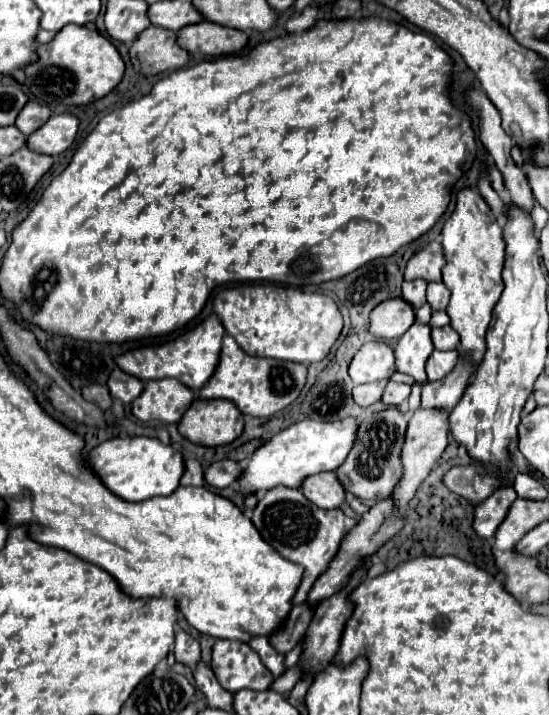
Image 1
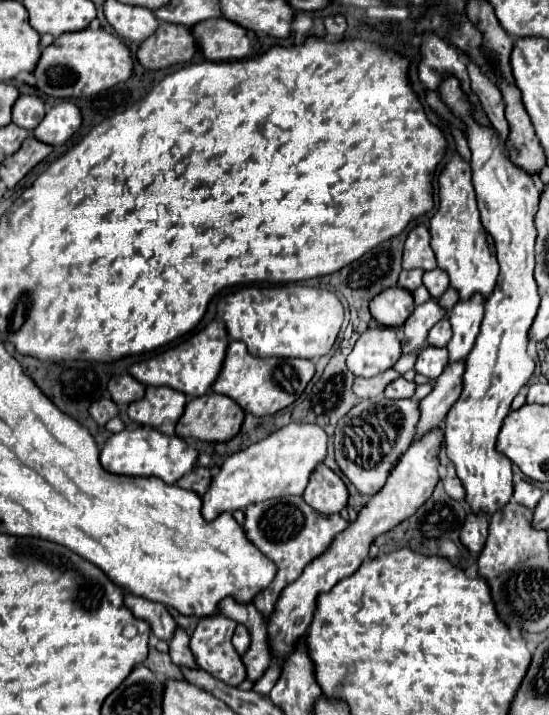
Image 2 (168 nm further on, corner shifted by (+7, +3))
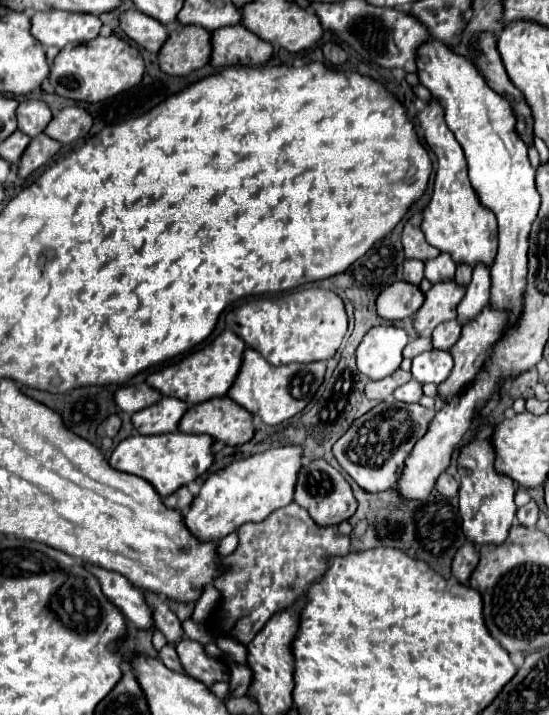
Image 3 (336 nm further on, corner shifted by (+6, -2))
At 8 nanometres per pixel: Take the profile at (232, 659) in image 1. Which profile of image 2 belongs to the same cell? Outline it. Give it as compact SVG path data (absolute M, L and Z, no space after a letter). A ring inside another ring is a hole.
M225 615L205 617L199 621L191 637L191 649L193 655L197 655L199 667L233 687L247 677L241 655L231 643L235 627L237 623Z

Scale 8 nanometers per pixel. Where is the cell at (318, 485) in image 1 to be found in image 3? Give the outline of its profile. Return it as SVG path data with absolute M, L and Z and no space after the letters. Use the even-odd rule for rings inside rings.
M324 458L312 460L308 466L300 468L298 480L296 480L294 502L298 506L302 506L304 510L308 510L308 514L314 518L314 522L318 526L336 526L336 524L340 524L344 520L350 520L350 516L354 516L354 512L358 508L358 502L356 502L354 494L352 494L350 484Z

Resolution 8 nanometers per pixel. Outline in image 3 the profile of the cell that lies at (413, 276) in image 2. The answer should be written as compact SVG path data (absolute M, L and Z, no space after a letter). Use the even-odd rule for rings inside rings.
M406 260L404 262L404 280L420 284L424 278L424 264L420 260Z

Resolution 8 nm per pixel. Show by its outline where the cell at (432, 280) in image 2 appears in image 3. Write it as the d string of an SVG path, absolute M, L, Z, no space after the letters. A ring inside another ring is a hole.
M438 254L436 258L426 260L424 276L434 284L434 282L440 282L442 278L454 278L454 270L456 270L456 264L454 264L452 256L450 254Z

